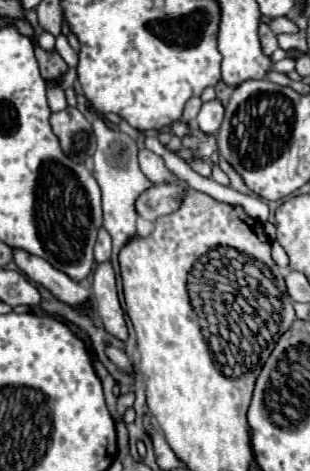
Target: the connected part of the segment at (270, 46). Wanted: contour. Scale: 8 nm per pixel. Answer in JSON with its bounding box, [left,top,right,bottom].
[259,23,277,55]

